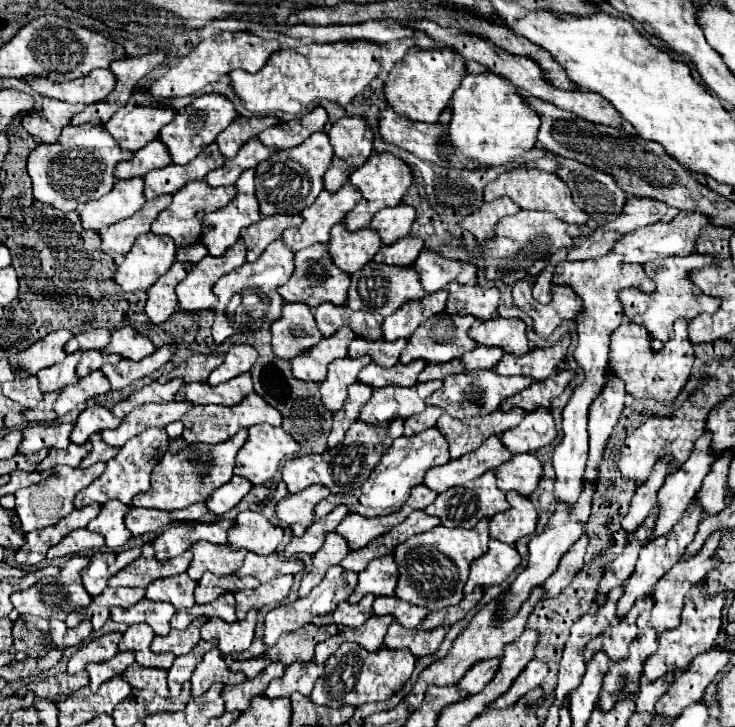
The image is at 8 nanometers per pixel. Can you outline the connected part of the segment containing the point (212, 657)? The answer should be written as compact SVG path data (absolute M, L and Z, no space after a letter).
M217 649L209 651L203 655L203 661L195 667L191 675L191 697L203 695L213 683L223 683L223 685L239 685L247 677L241 673L229 671L225 659Z

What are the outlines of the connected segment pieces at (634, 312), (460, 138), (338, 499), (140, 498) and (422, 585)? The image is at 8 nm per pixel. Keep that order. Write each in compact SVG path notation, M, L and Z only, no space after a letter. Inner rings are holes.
M689 255L689 257L669 257L669 259L659 259L657 263L647 263L645 273L655 281L655 291L651 295L645 295L637 289L625 289L619 291L619 301L623 305L623 313L631 323L643 325L649 331L649 337L655 341L651 343L653 351L659 351L669 335L669 329L675 319L685 317L691 321L693 317L701 313L715 313L719 309L719 301L715 297L705 297L699 287L695 287L689 281L689 271L695 267L705 267L713 265L713 257L707 255Z
M495 73L465 75L451 97L453 117L449 123L449 141L455 149L455 161L465 169L501 167L525 155L537 143L539 115L521 99L517 87Z
M431 427L427 431L421 431L413 437L399 437L393 441L389 451L381 457L381 463L373 469L373 475L355 489L349 495L329 495L315 507L317 517L325 517L329 511L333 511L337 505L347 505L351 513L359 513L363 517L377 517L377 515L389 515L397 513L405 501L409 499L409 491L423 481L423 475L437 465L445 465L449 461L449 445L445 443L445 437L437 431L437 427Z
M239 431L233 439L217 445L207 445L207 443L195 443L189 445L185 451L177 455L163 455L163 459L153 467L151 475L151 489L143 495L137 495L133 499L135 507L145 507L145 509L165 509L165 511L175 511L175 509L185 509L193 503L207 501L207 497L219 489L221 485L229 483L233 477L233 467L235 467L235 455L243 447L247 439L247 431Z
M487 519L481 521L479 527L475 529L447 529L439 525L417 537L409 537L405 543L399 543L393 549L393 559L397 561L399 567L395 597L425 607L427 611L457 605L463 599L463 587L469 575L471 561L475 561L487 551L487 543L489 543L487 525L489 525ZM437 551L445 555L445 561L437 559Z

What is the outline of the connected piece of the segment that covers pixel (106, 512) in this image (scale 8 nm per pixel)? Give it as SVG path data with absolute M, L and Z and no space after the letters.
M113 499L113 503L101 505L101 513L93 521L89 521L87 529L103 535L105 537L105 545L109 549L123 547L131 539L131 533L127 531L125 521L123 521L127 511L129 511L127 505L123 505L117 499Z

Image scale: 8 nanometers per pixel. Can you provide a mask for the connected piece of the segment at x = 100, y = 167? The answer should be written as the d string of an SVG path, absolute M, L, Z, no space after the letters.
M87 123L79 127L67 125L65 131L59 135L57 143L41 143L29 155L27 171L33 181L33 197L65 213L79 211L83 203L99 199L113 189L115 165L119 161L129 161L131 157L133 153L123 151L103 127Z

